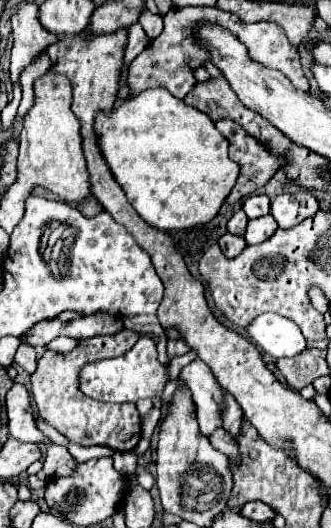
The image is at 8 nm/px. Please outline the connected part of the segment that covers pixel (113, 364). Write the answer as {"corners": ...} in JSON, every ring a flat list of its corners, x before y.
{"corners":[[141,336,137,344,123,356,89,362,79,372,79,388,85,396,101,402,137,402,141,398,161,396,169,378,169,370,157,360,155,342,151,336]]}

